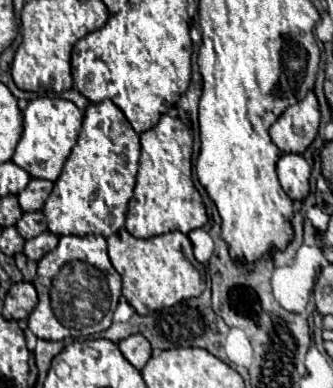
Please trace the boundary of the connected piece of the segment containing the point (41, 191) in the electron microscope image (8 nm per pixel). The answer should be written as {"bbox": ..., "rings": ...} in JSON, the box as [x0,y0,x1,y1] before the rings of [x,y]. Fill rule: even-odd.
{"bbox":[18,178,52,212],"rings":[[[32,178],[28,182],[28,186],[18,194],[18,202],[20,202],[20,208],[24,212],[38,212],[42,210],[44,202],[48,200],[50,192],[52,192],[52,182],[48,180],[38,180],[38,178]]]}

